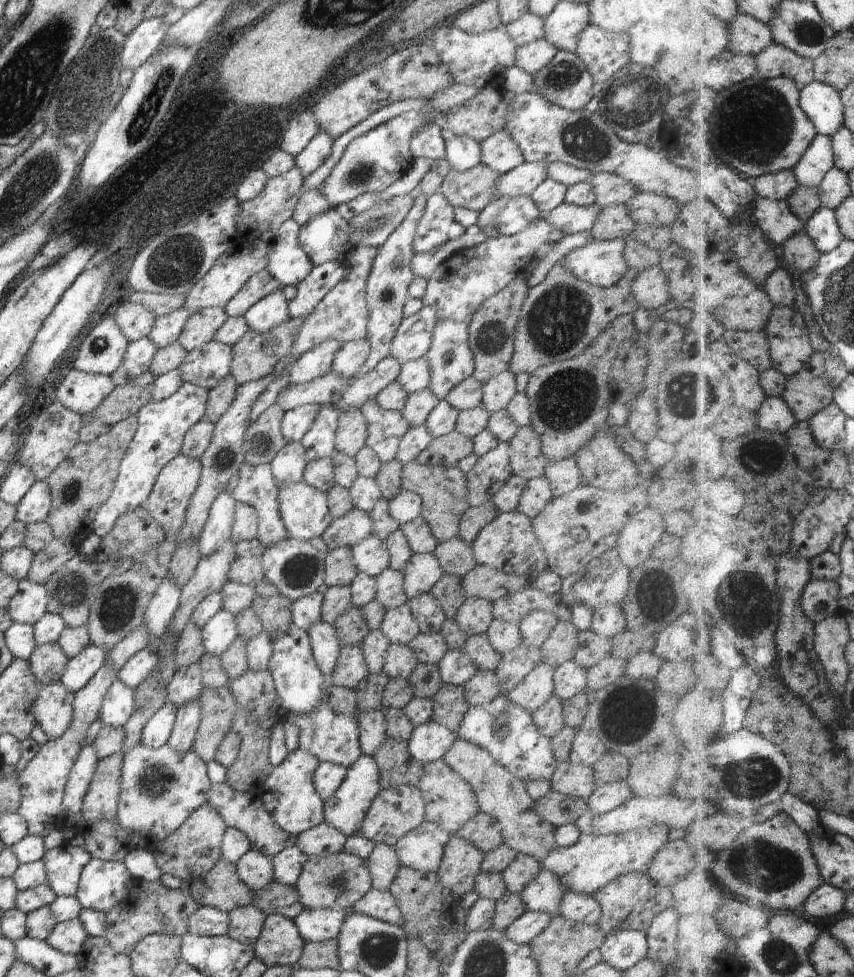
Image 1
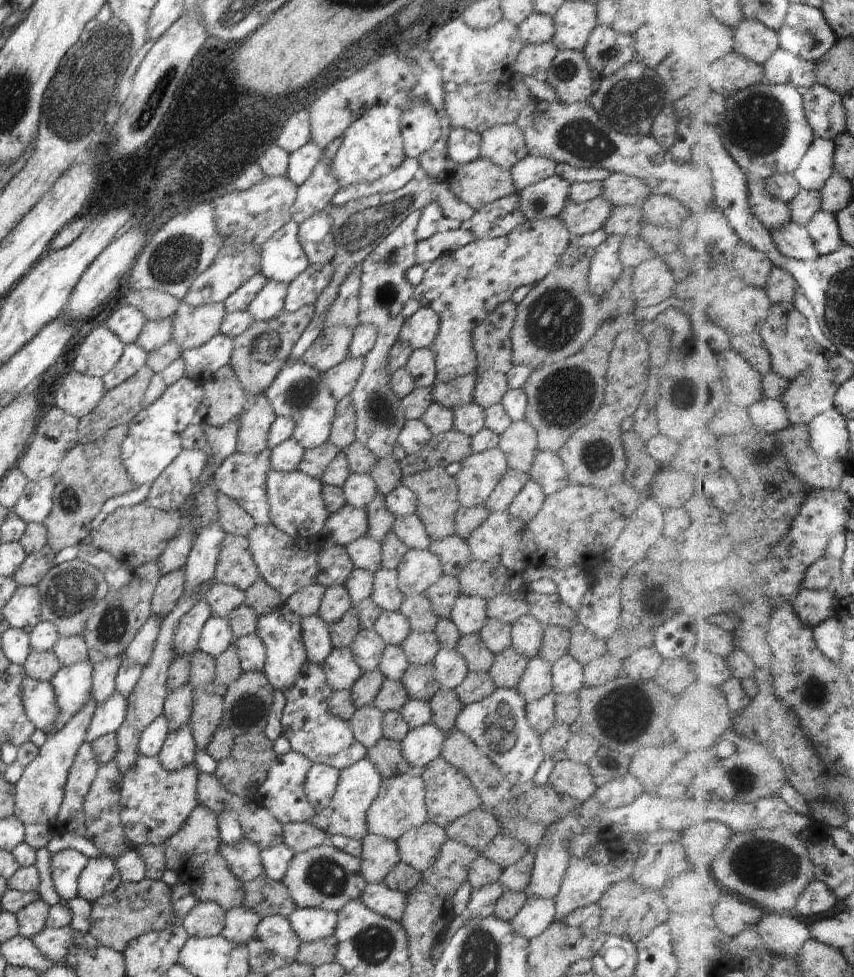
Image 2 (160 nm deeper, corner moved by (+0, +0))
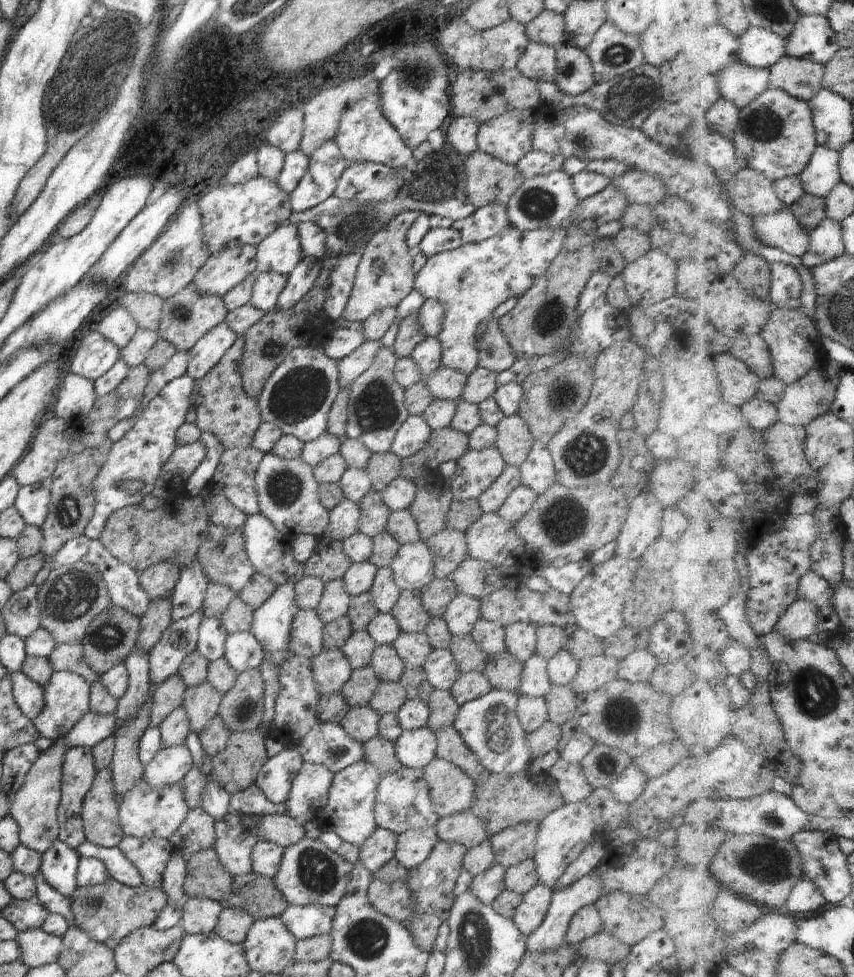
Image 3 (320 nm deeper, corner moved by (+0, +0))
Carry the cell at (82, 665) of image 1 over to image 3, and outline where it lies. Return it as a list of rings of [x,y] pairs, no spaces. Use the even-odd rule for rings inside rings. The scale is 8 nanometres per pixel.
[[[53,671],[50,680],[46,681],[44,689],[44,704],[42,710],[31,721],[40,737],[50,738],[54,742],[64,738],[65,734],[86,713],[90,712],[89,694],[91,684],[81,676],[68,671]]]

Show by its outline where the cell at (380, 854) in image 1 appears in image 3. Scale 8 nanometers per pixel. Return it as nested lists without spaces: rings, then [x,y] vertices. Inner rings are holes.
[[[377,828],[359,848],[359,860],[373,875],[383,864],[395,858],[397,834]]]

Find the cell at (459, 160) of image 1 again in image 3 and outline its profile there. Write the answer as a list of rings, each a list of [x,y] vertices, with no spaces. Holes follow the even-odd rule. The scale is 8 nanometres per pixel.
[[[452,117],[449,127],[445,130],[446,142],[460,154],[472,154],[477,148],[477,132],[479,122],[474,117]]]

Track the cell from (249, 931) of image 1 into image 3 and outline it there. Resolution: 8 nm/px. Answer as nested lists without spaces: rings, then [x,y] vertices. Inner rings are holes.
[[[226,907],[220,913],[213,931],[225,941],[241,944],[254,921],[255,918],[252,918],[246,911],[234,907]]]

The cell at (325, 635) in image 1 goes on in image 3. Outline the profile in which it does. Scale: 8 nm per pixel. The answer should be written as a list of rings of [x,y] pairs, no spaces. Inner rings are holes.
[[[298,609],[289,630],[289,652],[311,659],[324,650],[323,628],[315,610]]]

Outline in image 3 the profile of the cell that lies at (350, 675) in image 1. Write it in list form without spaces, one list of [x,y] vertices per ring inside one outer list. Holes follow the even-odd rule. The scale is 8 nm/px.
[[[324,649],[310,660],[317,691],[321,695],[340,693],[353,669],[341,649]]]

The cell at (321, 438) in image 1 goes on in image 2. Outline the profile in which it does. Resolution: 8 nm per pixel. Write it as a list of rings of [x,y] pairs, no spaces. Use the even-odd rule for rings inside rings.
[[[302,358],[290,359],[263,394],[270,401],[277,417],[293,421],[294,430],[291,437],[305,450],[324,444],[331,433],[337,400],[324,384],[324,375],[325,372],[310,366]]]

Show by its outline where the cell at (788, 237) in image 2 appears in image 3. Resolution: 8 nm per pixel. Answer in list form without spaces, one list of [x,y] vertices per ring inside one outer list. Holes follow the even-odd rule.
[[[788,207],[780,212],[756,217],[755,225],[762,238],[770,246],[797,257],[806,256],[811,247],[811,233]]]

